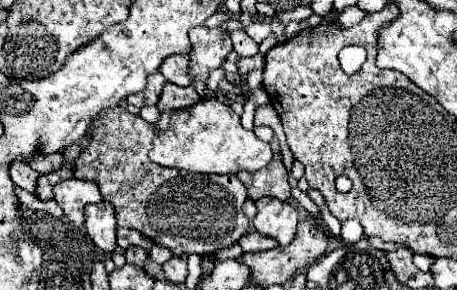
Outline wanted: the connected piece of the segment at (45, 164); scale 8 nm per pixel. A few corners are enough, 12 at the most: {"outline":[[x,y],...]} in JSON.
{"outline":[[36,153],[30,167],[50,173],[62,165],[62,153]]}

